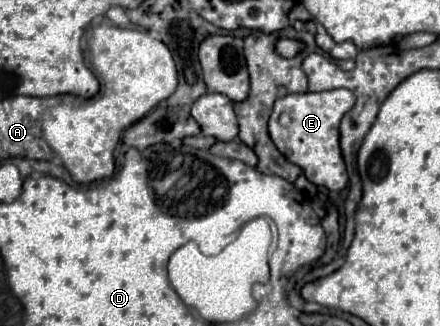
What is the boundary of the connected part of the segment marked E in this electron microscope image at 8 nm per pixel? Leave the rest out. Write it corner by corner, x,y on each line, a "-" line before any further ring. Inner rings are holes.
349,89
285,95
275,101
267,125
269,137
287,161
303,169
305,177
311,183
323,185
329,191
341,191
345,189
349,177
339,147
339,123
353,105
355,105
355,95

